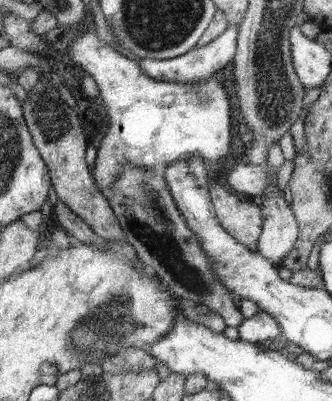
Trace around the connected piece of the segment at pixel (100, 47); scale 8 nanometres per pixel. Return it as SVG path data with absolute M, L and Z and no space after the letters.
M91 28L88 32L87 30L85 30L85 32L79 32L79 34L71 40L68 52L70 59L73 60L77 66L80 66L87 74L90 74L97 83L100 92L99 96L102 98L102 102L104 104L103 107L106 109L106 114L108 114L106 118L109 118L107 133L101 140L99 148L96 148L96 159L91 167L94 169L94 182L97 189L99 189L98 186L110 188L110 184L118 178L120 170L122 170L122 166L124 166L126 162L128 162L128 164L132 164L133 166L141 166L143 168L152 169L154 166L159 166L159 164L170 165L182 158L199 157L211 164L211 162L219 162L219 160L223 160L223 158L227 156L227 152L229 152L229 140L231 140L231 122L233 122L233 120L231 120L231 112L229 112L229 110L231 110L231 102L229 102L229 96L227 96L227 92L225 92L225 88L223 88L224 85L221 84L217 78L214 78L214 76L217 75L209 77L207 81L199 81L199 83L191 85L177 82L160 82L157 79L150 78L150 76L142 69L139 62L125 57L123 54L115 51L115 49L113 49L110 45L107 45L105 41L99 39L95 28Z

